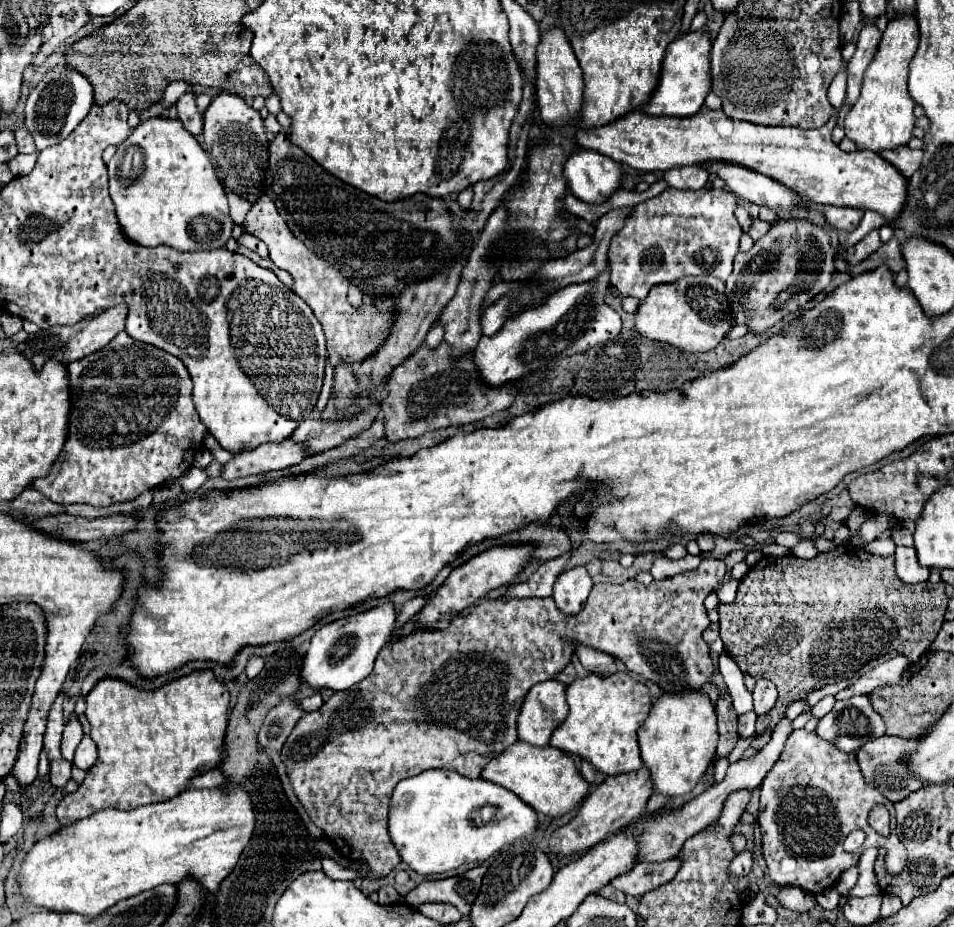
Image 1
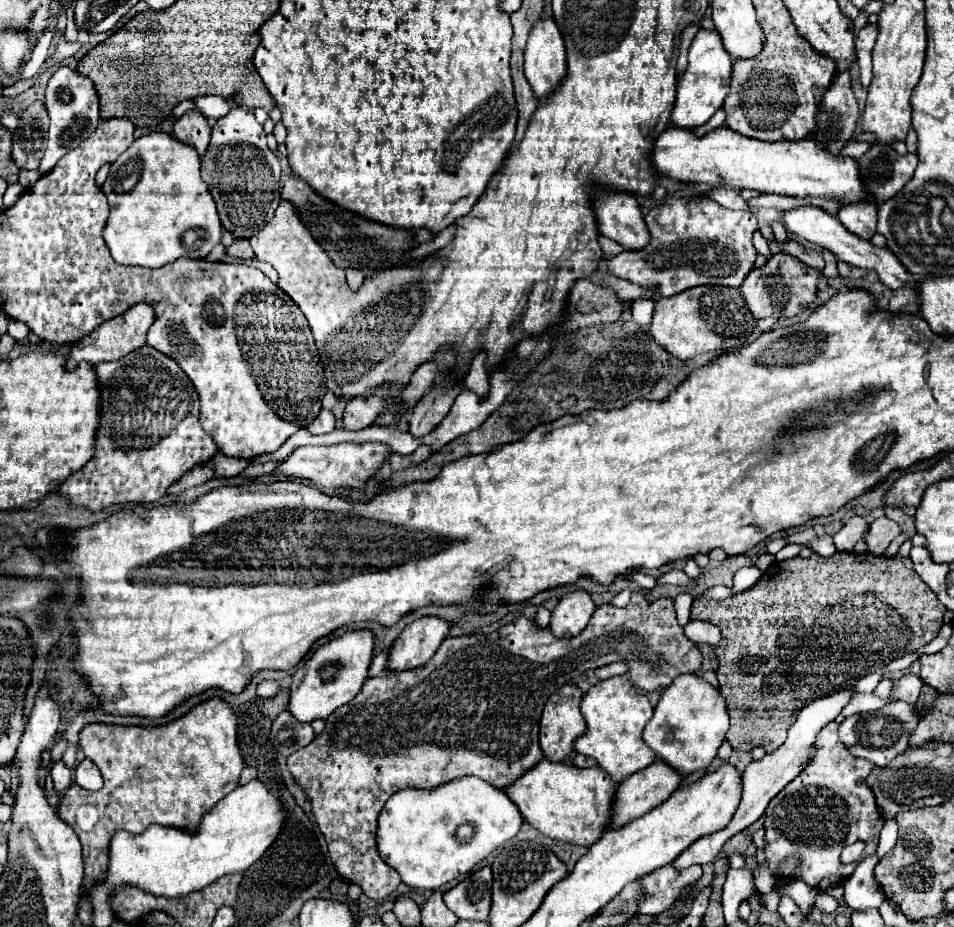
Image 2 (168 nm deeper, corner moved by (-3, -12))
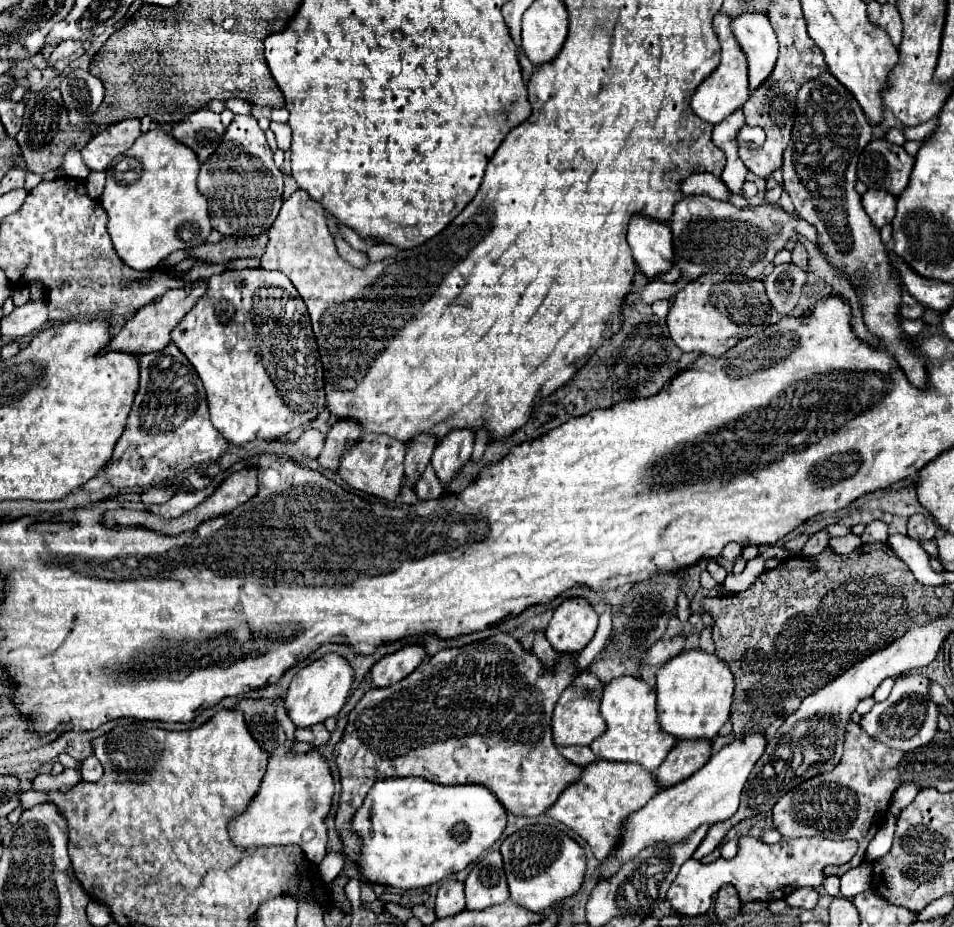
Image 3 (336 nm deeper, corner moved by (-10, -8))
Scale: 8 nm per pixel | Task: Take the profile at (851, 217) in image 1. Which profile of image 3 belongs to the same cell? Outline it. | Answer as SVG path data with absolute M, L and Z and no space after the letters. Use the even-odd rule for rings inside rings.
M867 190L863 194L863 208L873 224L881 228L895 216L895 196L885 190Z

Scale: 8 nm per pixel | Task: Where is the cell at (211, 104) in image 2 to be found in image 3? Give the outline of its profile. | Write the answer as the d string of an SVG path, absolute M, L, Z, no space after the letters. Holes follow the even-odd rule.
M227 100L227 108L233 114L251 114L253 112L253 104L251 102L243 102L243 100Z

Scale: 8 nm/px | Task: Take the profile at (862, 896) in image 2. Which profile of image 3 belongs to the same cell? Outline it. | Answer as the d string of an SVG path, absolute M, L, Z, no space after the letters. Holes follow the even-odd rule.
M891 812L885 816L885 822L883 826L879 828L879 832L875 834L875 838L871 840L869 848L867 848L867 860L873 862L877 860L879 856L885 856L887 850L891 848L891 842L893 842L893 832L895 832L895 822L897 818L891 816Z

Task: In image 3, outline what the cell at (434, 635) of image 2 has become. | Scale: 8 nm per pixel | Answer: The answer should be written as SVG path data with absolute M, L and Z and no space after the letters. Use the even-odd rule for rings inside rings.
M403 646L399 652L381 658L369 670L369 682L373 688L391 686L405 676L409 676L425 658L425 650L421 646Z

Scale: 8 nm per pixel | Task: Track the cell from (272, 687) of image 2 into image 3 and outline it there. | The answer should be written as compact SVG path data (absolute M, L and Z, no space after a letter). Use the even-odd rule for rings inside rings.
M283 698L277 700L275 704L277 704L277 718L285 728L287 740L271 754L259 794L255 796L255 800L251 800L249 808L241 816L231 820L229 832L235 844L239 844L241 848L299 844L303 846L303 852L309 856L309 860L321 862L327 848L325 818L331 810L335 794L331 768L317 748L311 748L309 752L303 754L293 752L295 726L291 726L291 722L285 716Z

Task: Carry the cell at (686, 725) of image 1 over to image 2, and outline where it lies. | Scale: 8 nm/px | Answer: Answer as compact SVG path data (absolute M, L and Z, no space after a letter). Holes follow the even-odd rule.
M678 676L672 682L672 688L666 688L662 692L662 696L654 708L654 716L644 728L642 740L658 756L660 762L668 764L682 778L686 778L686 776L692 776L694 772L704 772L712 764L712 760L718 754L718 748L722 746L722 742L726 738L726 732L728 732L728 712L726 712L724 698L720 698L718 690L700 676Z

